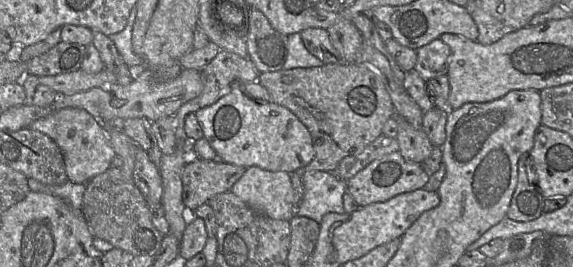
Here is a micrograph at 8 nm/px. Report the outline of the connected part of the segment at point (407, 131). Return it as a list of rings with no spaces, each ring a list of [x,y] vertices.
[[[397,118],[398,152],[408,161],[422,163],[432,153],[434,146],[421,128],[415,128],[402,118]]]

